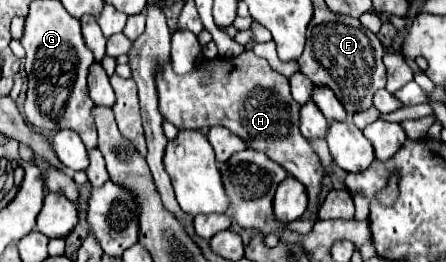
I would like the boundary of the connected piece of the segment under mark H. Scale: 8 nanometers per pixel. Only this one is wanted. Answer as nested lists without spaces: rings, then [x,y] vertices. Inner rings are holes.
[[[243,51],[235,59],[217,59],[217,67],[209,85],[201,85],[201,71],[195,69],[187,75],[173,73],[165,65],[157,73],[159,111],[177,129],[203,129],[221,125],[249,143],[251,149],[263,151],[275,163],[283,165],[287,173],[297,177],[309,193],[309,213],[317,215],[319,195],[323,187],[323,165],[313,153],[313,147],[299,131],[299,103],[291,97],[287,77],[269,67],[253,51]]]

